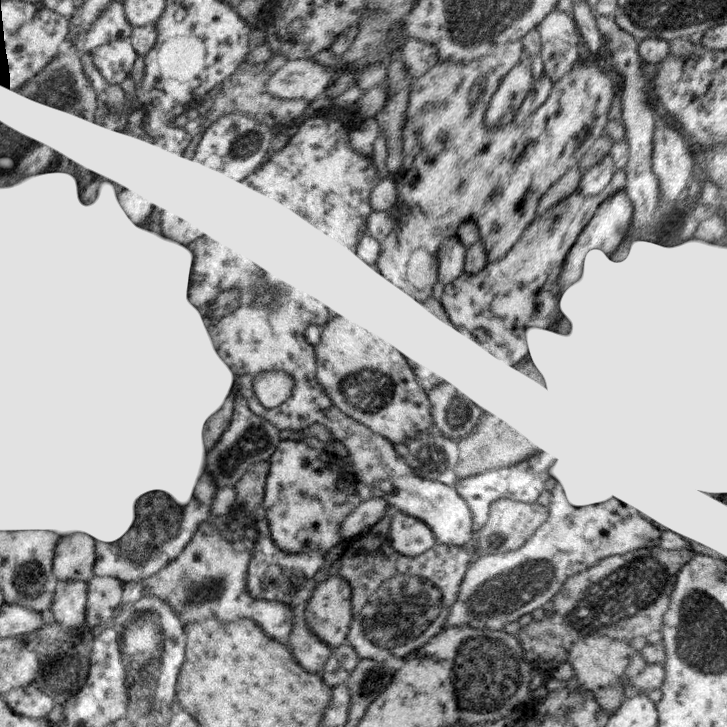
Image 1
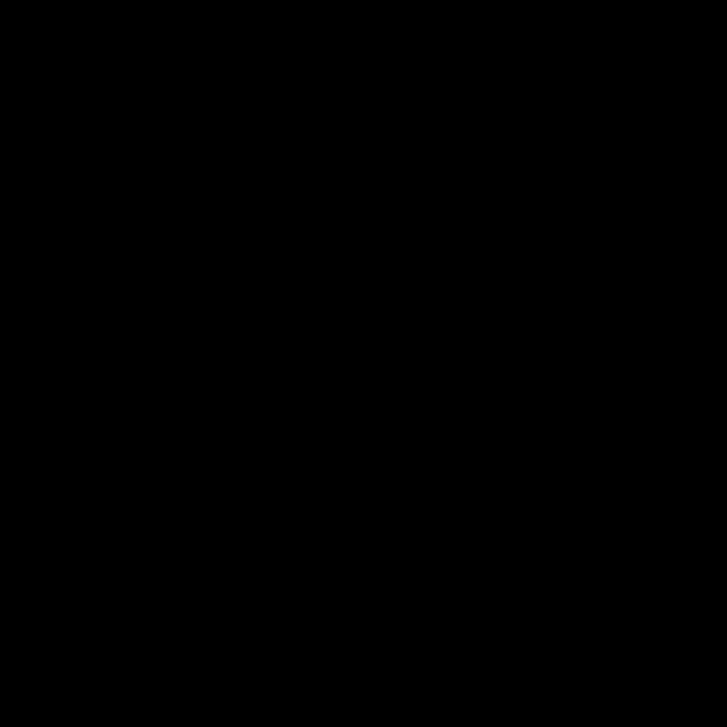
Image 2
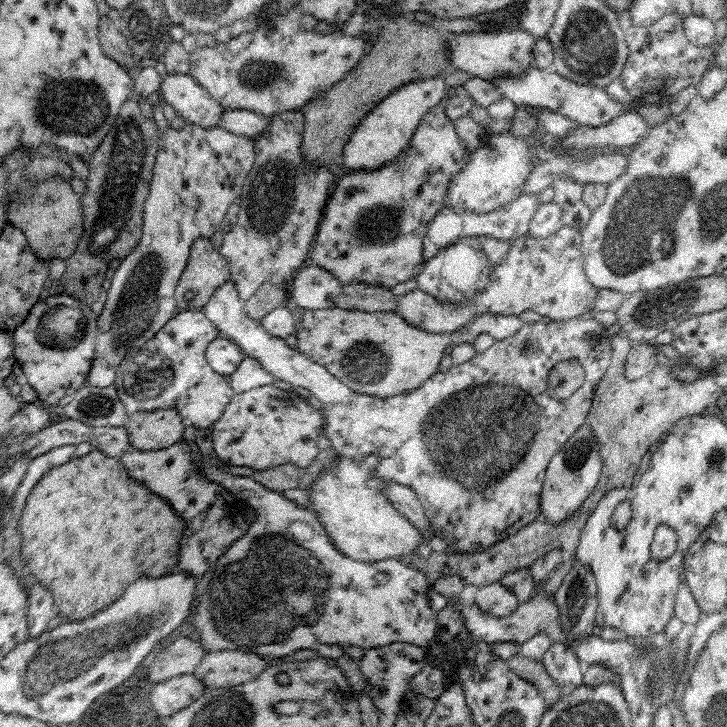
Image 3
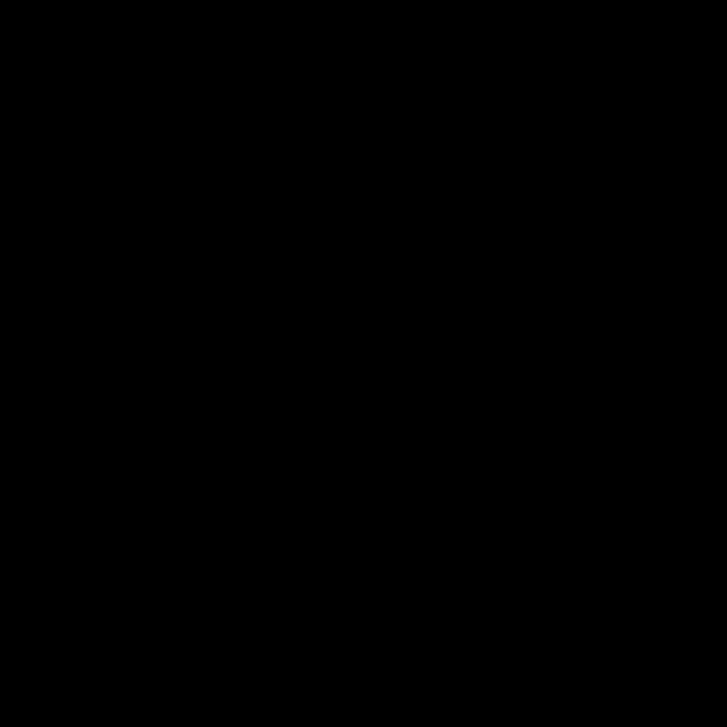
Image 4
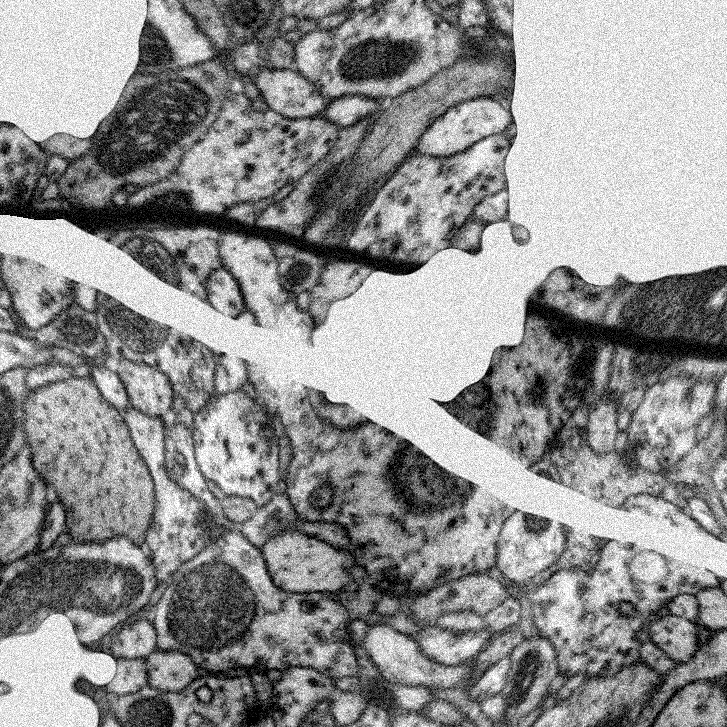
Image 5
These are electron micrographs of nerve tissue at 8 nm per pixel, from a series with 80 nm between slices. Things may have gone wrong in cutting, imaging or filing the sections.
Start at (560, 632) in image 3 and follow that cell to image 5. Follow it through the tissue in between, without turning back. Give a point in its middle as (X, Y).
(395, 655)

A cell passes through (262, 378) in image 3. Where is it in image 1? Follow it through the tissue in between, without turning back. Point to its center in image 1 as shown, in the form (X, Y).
(358, 523)

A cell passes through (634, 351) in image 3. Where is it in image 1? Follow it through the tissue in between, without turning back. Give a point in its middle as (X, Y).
(296, 80)

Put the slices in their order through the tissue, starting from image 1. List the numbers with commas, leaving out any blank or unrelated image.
1, 5, 3

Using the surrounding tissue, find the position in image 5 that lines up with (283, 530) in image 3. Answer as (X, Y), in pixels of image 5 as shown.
(233, 555)

